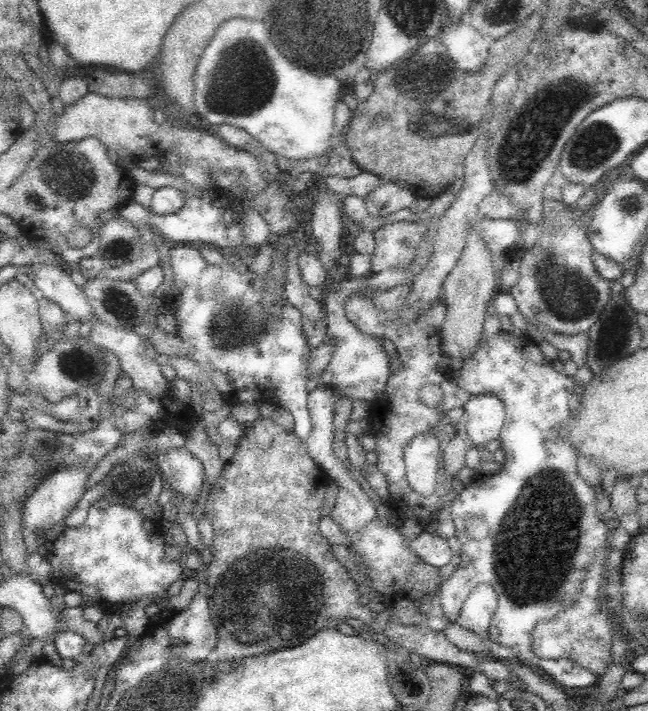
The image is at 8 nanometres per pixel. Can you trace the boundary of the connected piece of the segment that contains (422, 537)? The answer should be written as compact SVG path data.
M422 531L408 540L410 549L421 559L426 568L439 570L451 561L453 556L447 539L434 533Z

